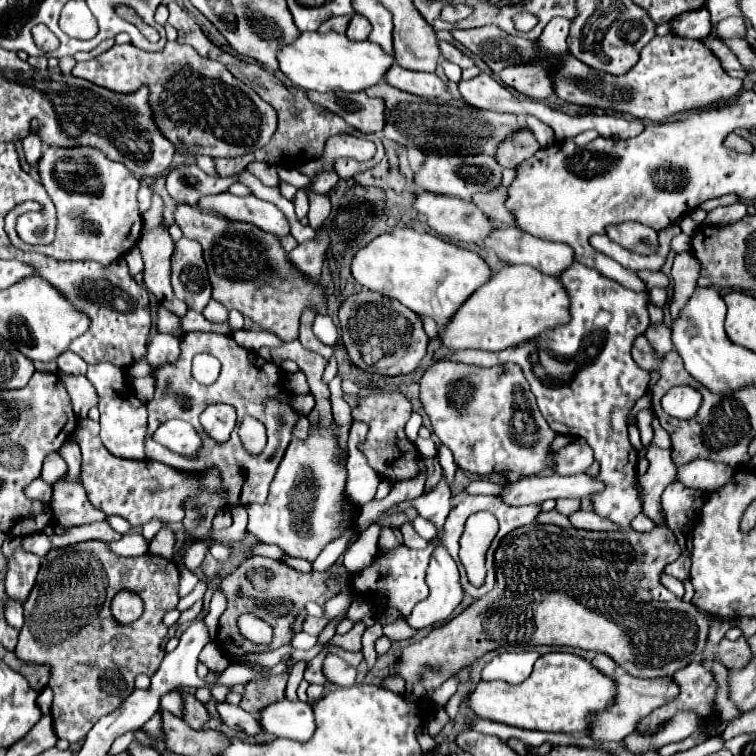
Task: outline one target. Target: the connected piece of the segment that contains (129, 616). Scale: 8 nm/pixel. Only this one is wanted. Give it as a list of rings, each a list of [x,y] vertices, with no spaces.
[[[120,592],[112,600],[112,614],[120,624],[130,624],[142,614],[142,600],[134,592]]]

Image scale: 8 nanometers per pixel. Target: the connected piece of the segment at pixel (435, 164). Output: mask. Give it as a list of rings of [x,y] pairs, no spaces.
[[[476,154],[476,156],[428,156],[426,164],[416,172],[416,184],[424,192],[456,196],[470,200],[476,192],[490,192],[502,180],[502,166],[494,156]]]

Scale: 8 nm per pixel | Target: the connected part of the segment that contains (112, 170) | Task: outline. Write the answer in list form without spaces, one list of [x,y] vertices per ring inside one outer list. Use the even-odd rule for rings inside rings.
[[[46,148],[38,162],[38,170],[42,176],[42,184],[46,186],[58,210],[56,240],[48,246],[24,244],[14,230],[16,218],[22,212],[8,212],[4,228],[6,228],[6,234],[10,236],[10,242],[18,250],[22,252],[36,250],[56,260],[96,260],[98,264],[112,264],[120,260],[140,240],[142,216],[136,202],[136,192],[140,188],[140,182],[132,176],[132,172],[128,172],[124,164],[110,162],[96,148],[68,148],[68,150]],[[74,206],[80,206],[86,210],[84,222],[78,222],[70,216]],[[136,216],[138,216],[138,224],[136,224]],[[58,252],[70,252],[70,256],[58,254]]]

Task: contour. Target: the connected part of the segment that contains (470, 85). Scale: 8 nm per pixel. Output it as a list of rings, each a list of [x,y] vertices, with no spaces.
[[[482,72],[480,76],[472,80],[460,80],[460,94],[464,96],[464,102],[492,112],[524,112],[524,106],[520,100],[516,100],[510,90],[496,82],[490,74]]]

